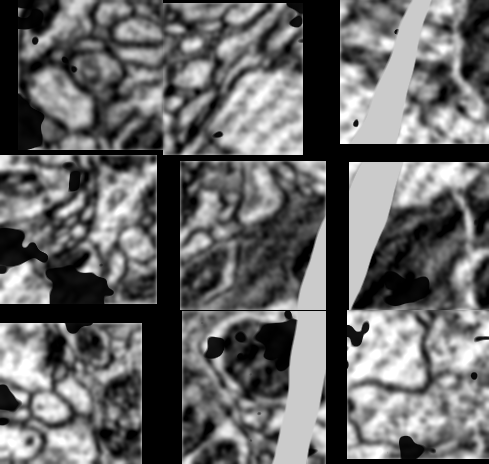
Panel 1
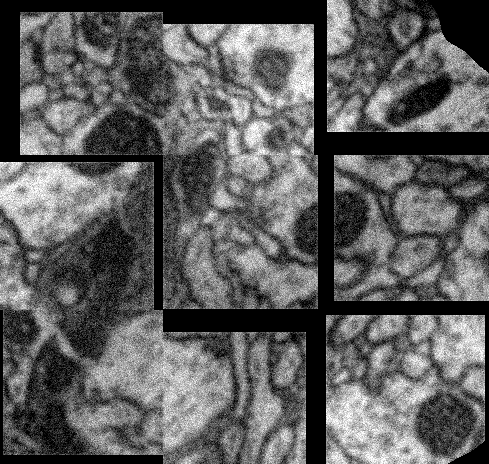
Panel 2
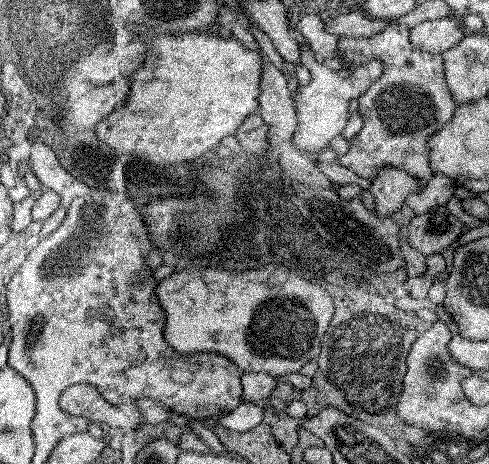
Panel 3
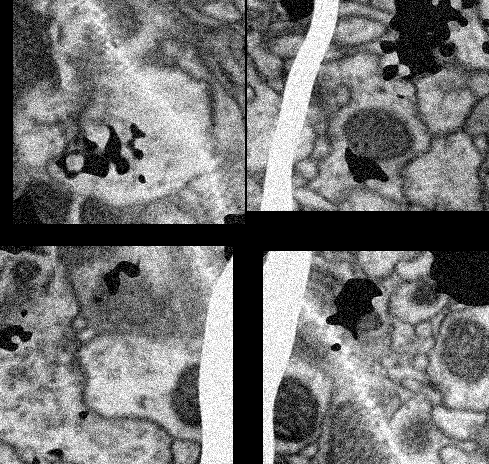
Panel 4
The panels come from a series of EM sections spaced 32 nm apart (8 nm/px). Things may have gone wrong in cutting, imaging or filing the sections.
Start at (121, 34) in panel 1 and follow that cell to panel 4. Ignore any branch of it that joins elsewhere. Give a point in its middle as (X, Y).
(346, 33)

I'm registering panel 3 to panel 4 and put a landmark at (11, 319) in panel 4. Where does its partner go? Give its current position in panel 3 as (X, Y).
(81, 258)

